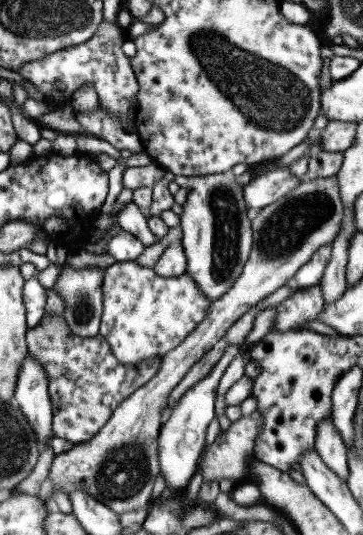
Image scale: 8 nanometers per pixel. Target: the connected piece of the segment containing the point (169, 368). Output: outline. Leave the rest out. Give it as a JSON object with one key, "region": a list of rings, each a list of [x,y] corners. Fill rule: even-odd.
{"region":[[[336,175],[302,181],[293,191],[265,205],[250,220],[253,247],[230,289],[211,302],[207,316],[195,330],[174,350],[161,357],[160,368],[152,380],[121,401],[98,433],[52,458],[47,473],[52,490],[66,495],[74,490],[82,490],[117,514],[150,504],[153,483],[159,473],[157,433],[160,416],[168,407],[170,391],[188,373],[188,369],[224,336],[231,323],[266,295],[282,287],[316,249],[335,239],[343,215]]]}

